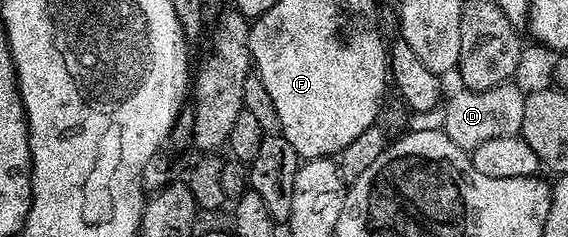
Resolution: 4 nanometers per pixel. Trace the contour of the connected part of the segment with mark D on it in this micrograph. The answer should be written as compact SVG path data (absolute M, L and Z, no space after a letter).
M507 81L483 91L458 89L458 92L451 99L449 96L444 103L446 116L442 127L446 135L452 137L452 141L456 141L456 145L473 152L474 148L484 145L484 141L492 141L492 137L519 134L524 121L524 101L527 92L521 91L516 84L517 82Z

